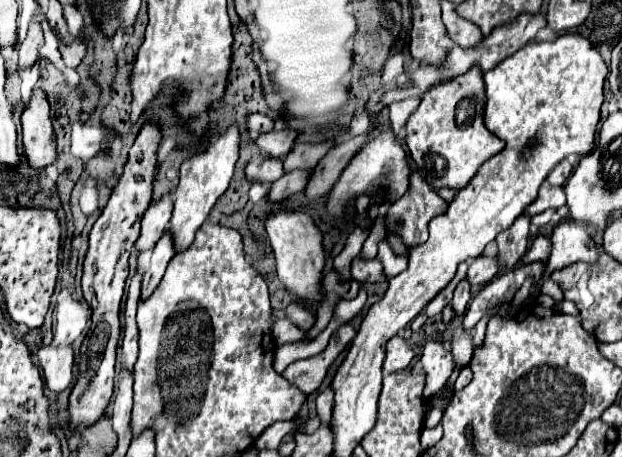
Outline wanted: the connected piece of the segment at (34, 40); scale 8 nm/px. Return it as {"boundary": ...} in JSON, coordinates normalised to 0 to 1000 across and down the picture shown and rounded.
{"boundary":[[[68,35],[51,39],[51,53],[45,61],[45,79],[39,83],[39,92],[32,101],[32,131],[29,131],[32,149],[51,144],[61,131],[61,109],[71,96],[71,61],[68,61],[68,53],[71,53]]]}

